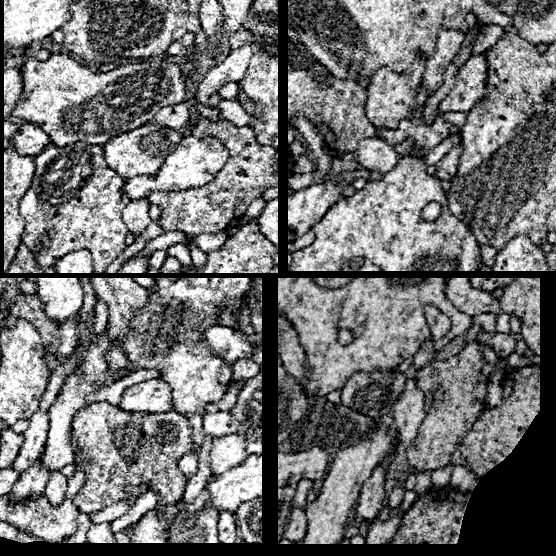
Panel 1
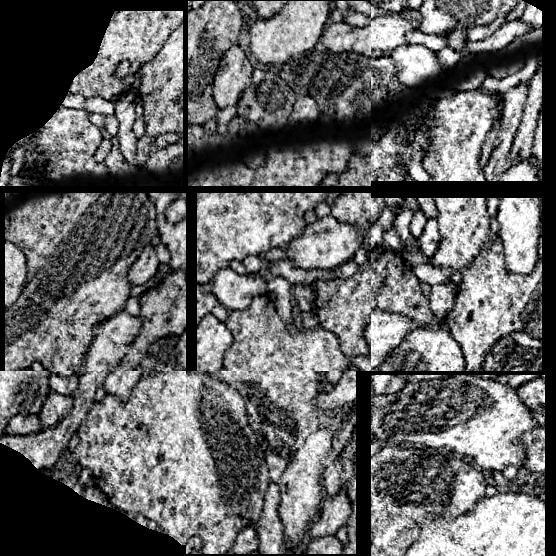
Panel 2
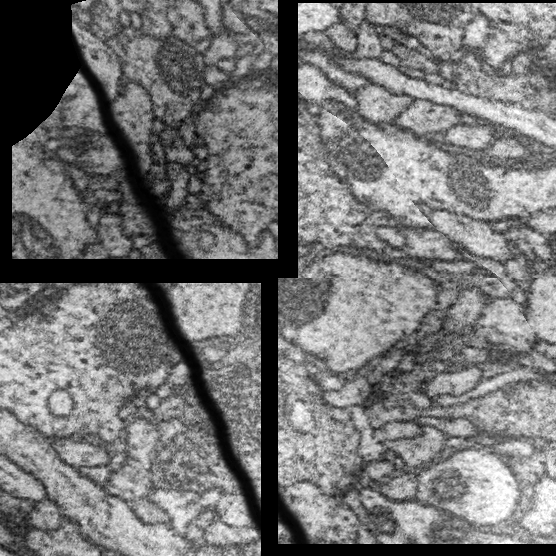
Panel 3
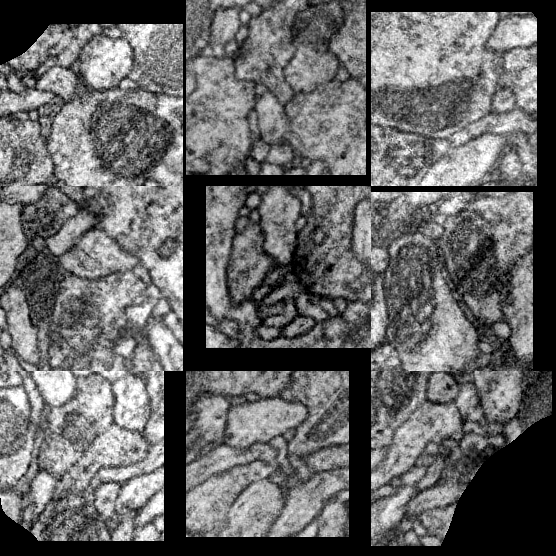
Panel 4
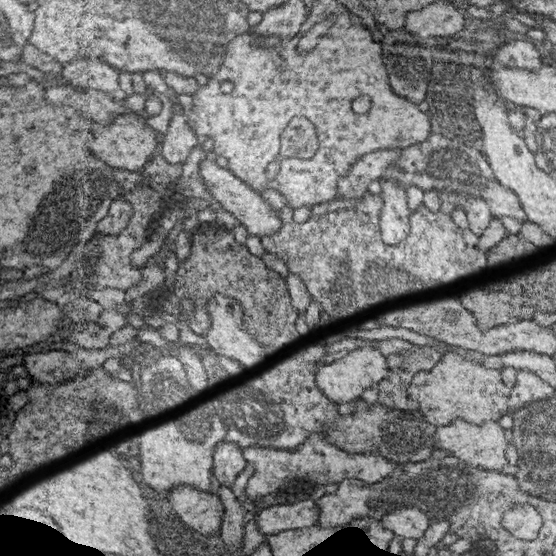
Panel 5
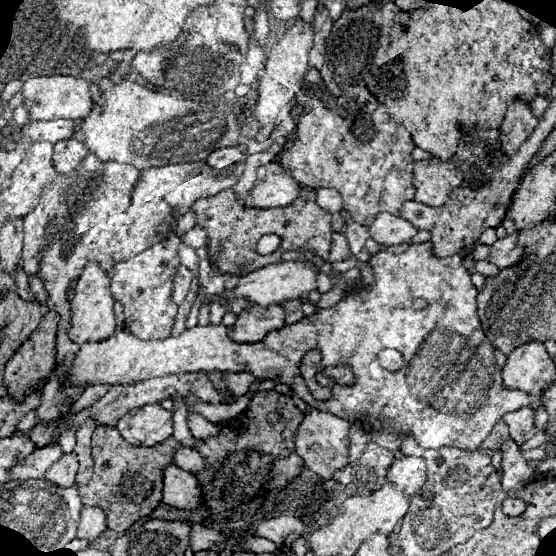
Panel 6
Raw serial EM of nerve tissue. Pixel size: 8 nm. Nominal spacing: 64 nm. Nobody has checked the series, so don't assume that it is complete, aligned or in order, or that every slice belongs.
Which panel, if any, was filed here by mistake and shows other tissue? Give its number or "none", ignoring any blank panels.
3

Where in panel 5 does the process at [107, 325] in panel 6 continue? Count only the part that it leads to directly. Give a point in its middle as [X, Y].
[344, 380]

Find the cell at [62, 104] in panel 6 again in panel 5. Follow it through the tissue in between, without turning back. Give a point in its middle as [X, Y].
[203, 512]

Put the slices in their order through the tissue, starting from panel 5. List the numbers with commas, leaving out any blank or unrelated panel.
5, 1, 2, 4, 6

